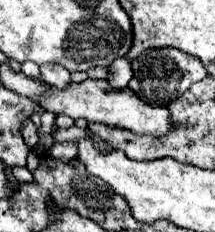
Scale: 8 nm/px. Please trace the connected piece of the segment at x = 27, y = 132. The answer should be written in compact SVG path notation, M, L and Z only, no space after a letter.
M26 120L26 122L22 124L20 132L22 132L22 138L24 138L24 142L26 142L28 148L34 148L34 146L38 144L38 128L34 126L32 120Z

